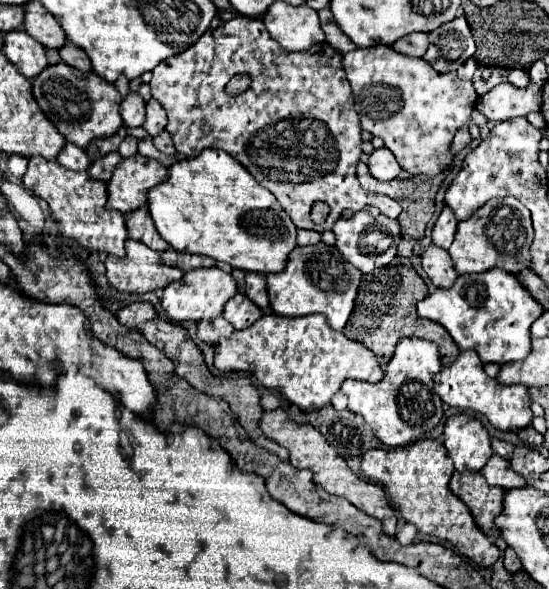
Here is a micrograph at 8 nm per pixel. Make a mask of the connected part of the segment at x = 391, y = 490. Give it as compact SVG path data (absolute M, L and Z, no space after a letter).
M416 440L402 448L378 448L368 450L362 456L360 464L362 472L384 486L384 490L390 494L394 506L400 510L402 518L418 528L418 532L438 536L440 540L448 540L456 546L456 550L470 560L474 560L478 566L488 568L492 566L500 550L490 542L486 534L480 532L476 526L468 506L460 502L456 494L448 490L448 482L452 478L454 466L450 462L450 456L446 454L446 448L438 440Z

